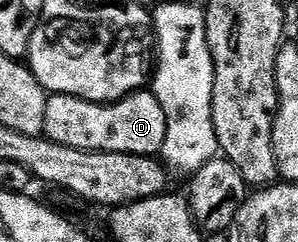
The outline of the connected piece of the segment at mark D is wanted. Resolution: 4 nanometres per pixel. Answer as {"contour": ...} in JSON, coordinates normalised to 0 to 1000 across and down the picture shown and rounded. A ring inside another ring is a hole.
{"contour":[[[466,376],[406,417],[332,426],[305,409],[232,401],[185,384],[158,397],[148,442],[148,562],[205,603],[258,620],[322,620],[443,640],[530,640],[554,574],[550,450],[513,376]],[[342,430],[342,434],[326,434]]]}

